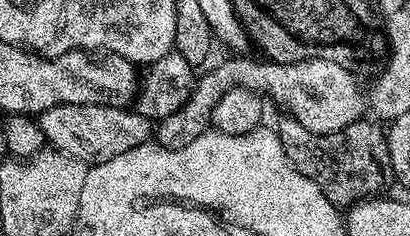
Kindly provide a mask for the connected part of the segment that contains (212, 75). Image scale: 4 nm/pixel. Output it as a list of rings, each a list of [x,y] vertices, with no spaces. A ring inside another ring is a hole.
[[[227,57],[207,73],[198,76],[193,90],[184,105],[175,113],[160,120],[155,129],[155,139],[162,147],[184,148],[195,141],[211,124],[211,113],[221,95],[229,89],[240,87],[271,99],[286,114],[292,115],[311,135],[324,135],[340,131],[354,119],[360,118],[359,87],[355,84],[354,70],[337,65],[337,61],[302,59],[296,63],[273,63],[247,57]]]

